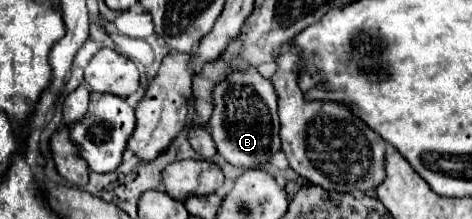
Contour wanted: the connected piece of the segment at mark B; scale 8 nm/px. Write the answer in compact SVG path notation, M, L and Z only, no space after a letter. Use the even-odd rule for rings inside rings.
M249 68L247 72L233 72L225 82L221 82L215 88L213 104L215 104L215 108L213 108L213 116L211 116L211 122L209 122L209 130L211 130L213 142L217 144L217 152L227 162L231 162L233 166L239 166L239 168L245 168L245 170L249 170L249 168L265 168L269 164L271 156L281 150L277 94L275 94L273 84L269 80L265 80L255 68Z

